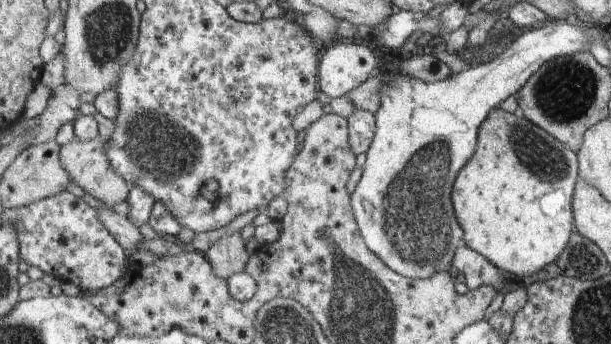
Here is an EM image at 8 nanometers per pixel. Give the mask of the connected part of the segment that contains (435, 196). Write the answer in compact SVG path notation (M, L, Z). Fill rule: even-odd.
M563 19L549 20L538 28L521 30L506 50L485 63L454 74L446 81L430 83L419 80L402 69L402 61L382 62L376 73L385 78L386 85L379 95L379 109L375 113L377 130L367 151L364 173L353 191L356 221L367 245L400 274L410 278L434 277L438 271L453 265L458 248L466 245L465 233L454 209L453 189L458 173L476 153L482 123L502 101L513 98L526 82L550 59L586 52L592 45L583 26L566 23Z

